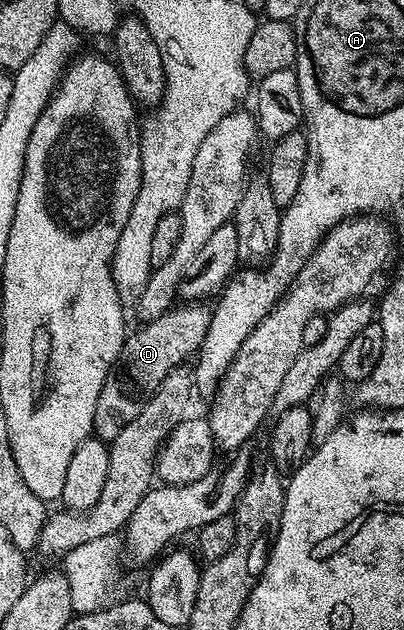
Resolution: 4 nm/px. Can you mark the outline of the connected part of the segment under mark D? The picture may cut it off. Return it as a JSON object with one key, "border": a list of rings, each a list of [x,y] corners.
{"border":[[[203,302],[190,304],[176,304],[170,310],[166,310],[157,320],[144,322],[138,328],[126,335],[123,339],[123,353],[119,355],[118,362],[111,375],[101,384],[101,396],[97,396],[97,412],[93,412],[93,434],[102,442],[111,443],[113,439],[122,432],[125,424],[133,420],[145,408],[145,404],[161,388],[161,380],[169,376],[173,368],[184,365],[192,356],[198,355],[201,344],[205,340],[205,332],[209,332],[209,320],[211,319],[212,307]]]}

